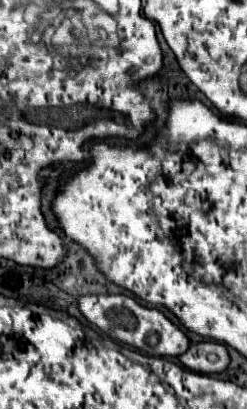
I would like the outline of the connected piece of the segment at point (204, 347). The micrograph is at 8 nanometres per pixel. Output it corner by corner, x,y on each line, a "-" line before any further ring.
198,342
192,344
184,354
180,354
180,362
200,374
218,374
226,370
226,366
230,364
230,356
224,344

